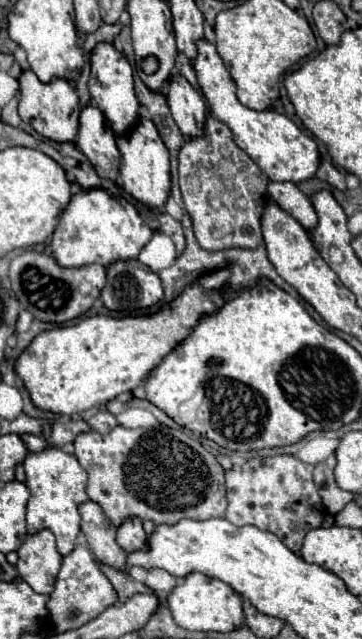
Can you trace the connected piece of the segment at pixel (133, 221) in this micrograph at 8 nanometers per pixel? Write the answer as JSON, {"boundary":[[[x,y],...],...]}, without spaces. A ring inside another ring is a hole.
{"boundary":[[[91,188],[75,194],[61,214],[57,230],[51,240],[53,258],[65,268],[77,268],[85,264],[109,266],[113,260],[133,260],[141,248],[153,238],[151,230],[137,208],[125,198],[115,198],[101,188]]]}

